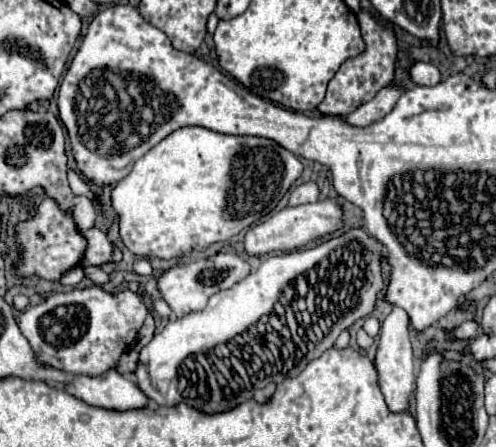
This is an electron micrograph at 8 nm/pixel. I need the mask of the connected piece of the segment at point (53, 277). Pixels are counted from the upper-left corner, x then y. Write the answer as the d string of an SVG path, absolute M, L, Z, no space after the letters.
M44 199L38 205L34 217L18 225L18 241L20 241L20 269L18 275L38 275L48 281L58 281L62 273L70 271L80 263L86 241L76 231L74 221L58 209L52 199Z

